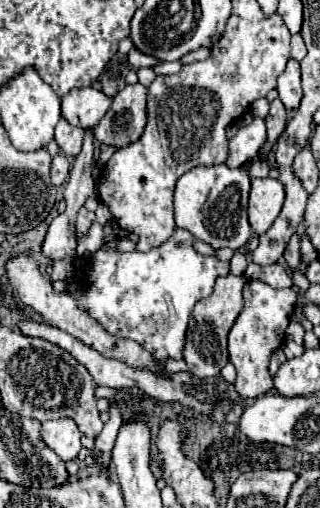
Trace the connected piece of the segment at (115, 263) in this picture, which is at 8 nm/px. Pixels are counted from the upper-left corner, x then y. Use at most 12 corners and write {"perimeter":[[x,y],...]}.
{"perimeter":[[176,228],[116,238],[74,274],[78,308],[156,360],[182,360],[194,304],[228,262]]}

